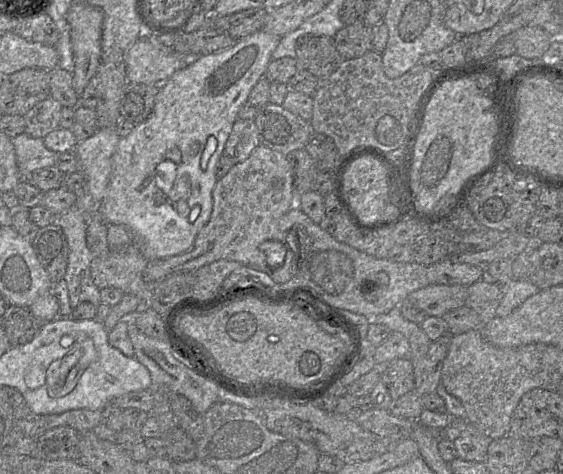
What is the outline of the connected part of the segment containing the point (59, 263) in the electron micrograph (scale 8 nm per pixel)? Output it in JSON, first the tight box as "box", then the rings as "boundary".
{"box":[32,223,69,283],"boundary":[[[54,223],[39,228],[32,245],[53,283],[64,279],[68,265],[69,245],[62,227]]]}

